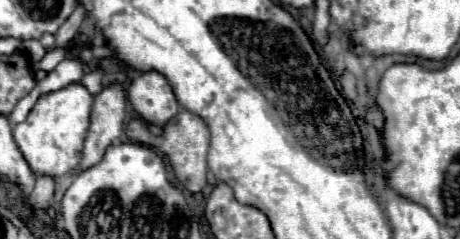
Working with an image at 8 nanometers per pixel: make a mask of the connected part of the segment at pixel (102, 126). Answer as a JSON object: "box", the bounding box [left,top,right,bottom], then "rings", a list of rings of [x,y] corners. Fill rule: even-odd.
{"box":[76,87,126,173],"rings":[[[106,87],[100,91],[94,99],[92,115],[90,115],[90,129],[84,139],[82,159],[76,173],[86,171],[102,161],[102,155],[106,153],[106,147],[110,147],[124,131],[124,115],[126,115],[126,99],[122,87]]]}

